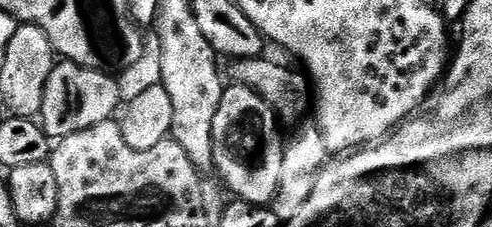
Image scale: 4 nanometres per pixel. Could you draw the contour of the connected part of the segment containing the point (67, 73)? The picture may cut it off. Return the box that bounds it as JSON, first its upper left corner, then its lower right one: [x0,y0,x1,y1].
[40,61,120,141]

